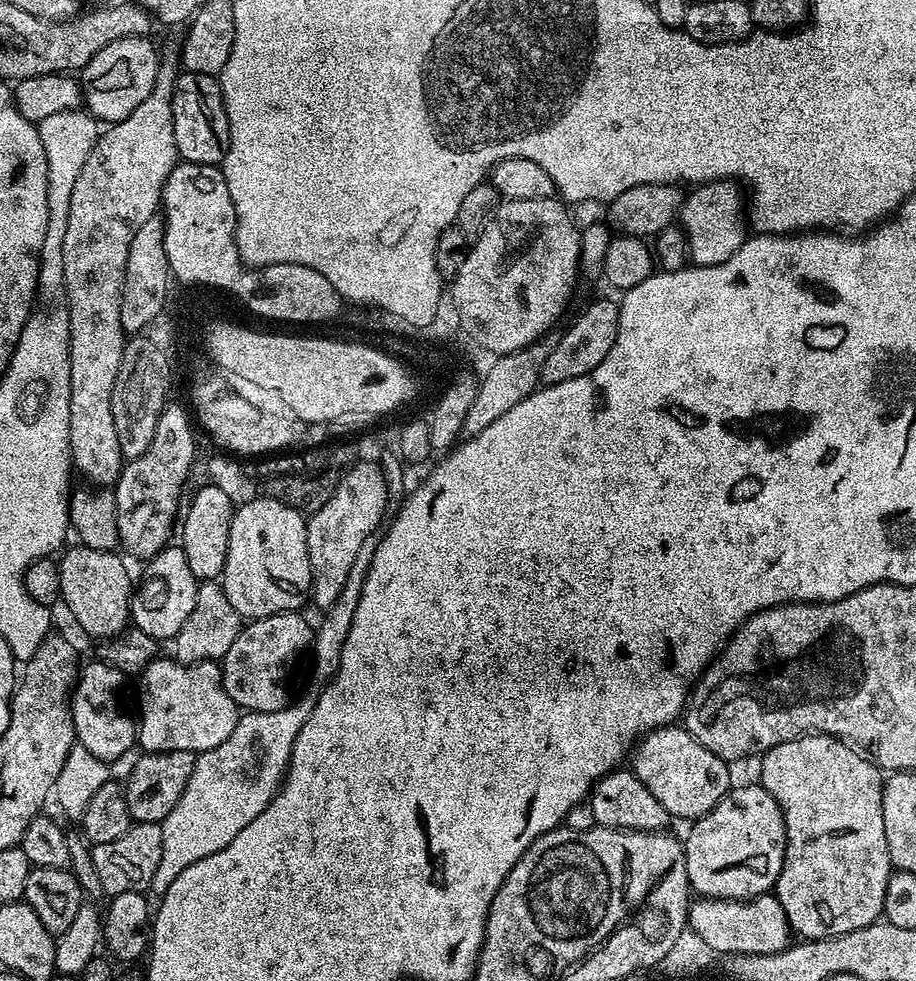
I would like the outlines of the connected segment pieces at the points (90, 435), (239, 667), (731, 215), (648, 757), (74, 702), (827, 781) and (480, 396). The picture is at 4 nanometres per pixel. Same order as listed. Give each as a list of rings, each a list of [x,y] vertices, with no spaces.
[[[161,59],[156,81],[150,94],[124,120],[105,127],[90,150],[90,158],[74,182],[74,195],[70,197],[70,218],[66,222],[66,238],[62,238],[62,274],[64,275],[63,303],[68,309],[68,357],[70,358],[70,454],[72,467],[85,476],[89,485],[104,490],[115,485],[120,469],[126,463],[122,446],[118,442],[118,426],[114,426],[114,386],[122,366],[126,333],[122,326],[122,282],[126,274],[126,254],[134,234],[154,215],[162,204],[164,183],[177,166],[174,142],[174,110],[172,91],[176,85],[178,64]]]
[[[279,612],[241,627],[222,661],[224,689],[237,708],[244,712],[277,712],[293,699],[292,679],[300,668],[300,659],[309,655],[314,639],[313,625],[300,615],[304,614]]]
[[[709,180],[707,184],[695,185],[689,192],[692,193],[683,197],[678,217],[688,243],[688,259],[695,266],[718,266],[744,245],[750,232],[741,185],[731,180]]]
[[[665,726],[646,732],[636,741],[630,753],[630,771],[662,802],[669,817],[687,822],[700,820],[733,787],[734,781],[728,773],[729,761],[710,754],[702,742],[698,742],[682,726]]]
[[[93,659],[91,663],[81,667],[70,697],[76,742],[79,747],[90,750],[94,758],[113,762],[122,759],[132,747],[137,747],[138,724],[133,717],[132,720],[128,717],[127,710],[120,705],[120,687],[126,683],[124,673],[98,659]]]
[[[819,734],[799,736],[790,742],[782,742],[770,749],[769,752],[763,753],[759,757],[758,763],[760,763],[758,783],[761,788],[765,788],[771,794],[774,802],[778,802],[786,822],[788,845],[782,862],[782,870],[776,879],[774,895],[778,898],[793,933],[804,940],[825,940],[831,936],[850,934],[850,930],[862,930],[862,926],[877,923],[884,915],[886,882],[892,877],[894,871],[890,850],[886,846],[886,822],[882,822],[882,790],[884,789],[885,777],[882,775],[881,769],[861,755],[857,749],[845,744],[844,741],[836,739],[835,736]]]
[[[548,334],[537,340],[535,344],[526,346],[520,352],[511,352],[493,359],[493,364],[485,370],[484,377],[482,375],[479,377],[476,385],[474,406],[470,406],[470,414],[466,414],[466,422],[462,431],[465,437],[476,436],[482,430],[486,430],[486,426],[490,426],[490,422],[498,422],[498,418],[502,418],[502,414],[506,414],[506,410],[518,406],[518,402],[522,402],[522,398],[526,398],[531,392],[536,391],[540,384],[542,362],[546,362],[546,358],[550,358],[550,350],[554,350],[556,342],[557,337]]]

